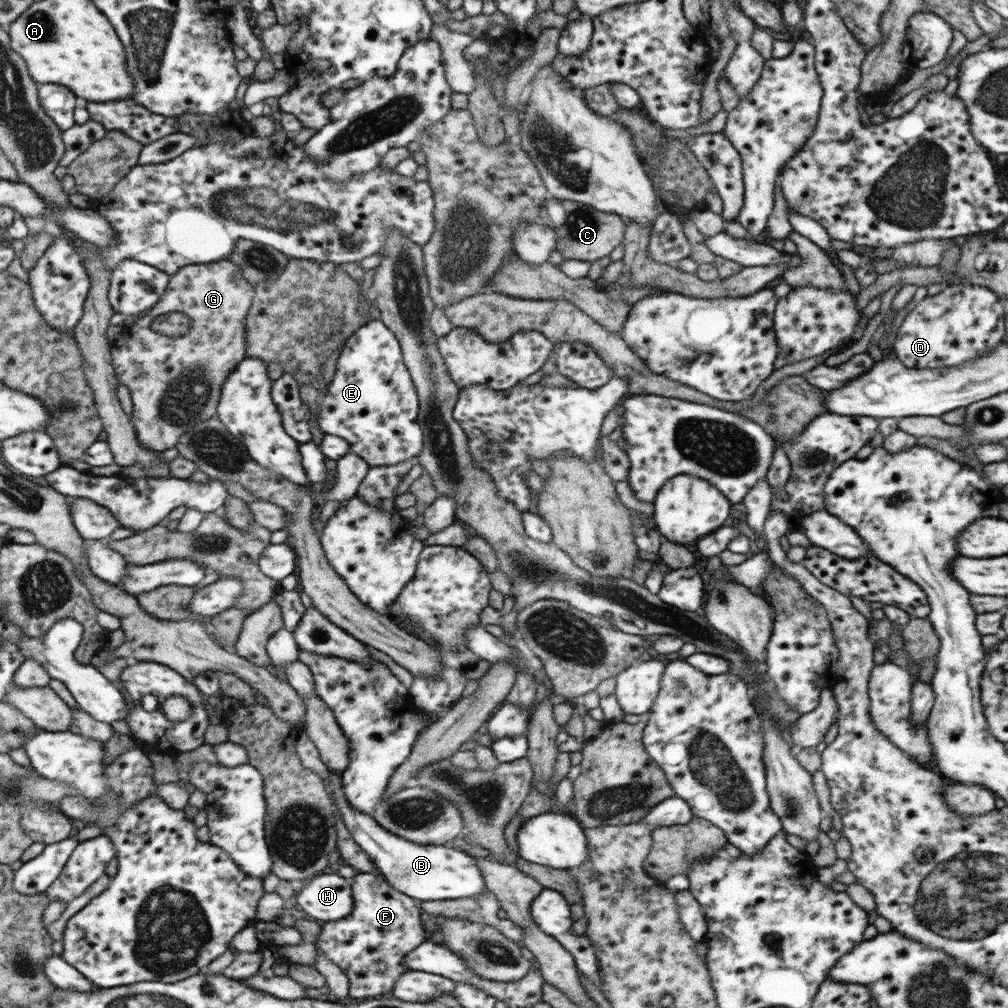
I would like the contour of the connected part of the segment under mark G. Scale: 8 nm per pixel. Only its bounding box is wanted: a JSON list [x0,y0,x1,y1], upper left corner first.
[111,258,254,452]

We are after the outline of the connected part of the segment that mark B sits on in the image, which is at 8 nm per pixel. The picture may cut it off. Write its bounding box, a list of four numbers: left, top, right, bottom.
[326,770,487,900]

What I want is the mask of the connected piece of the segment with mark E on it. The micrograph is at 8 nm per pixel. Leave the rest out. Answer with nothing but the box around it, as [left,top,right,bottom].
[317,320,423,466]

